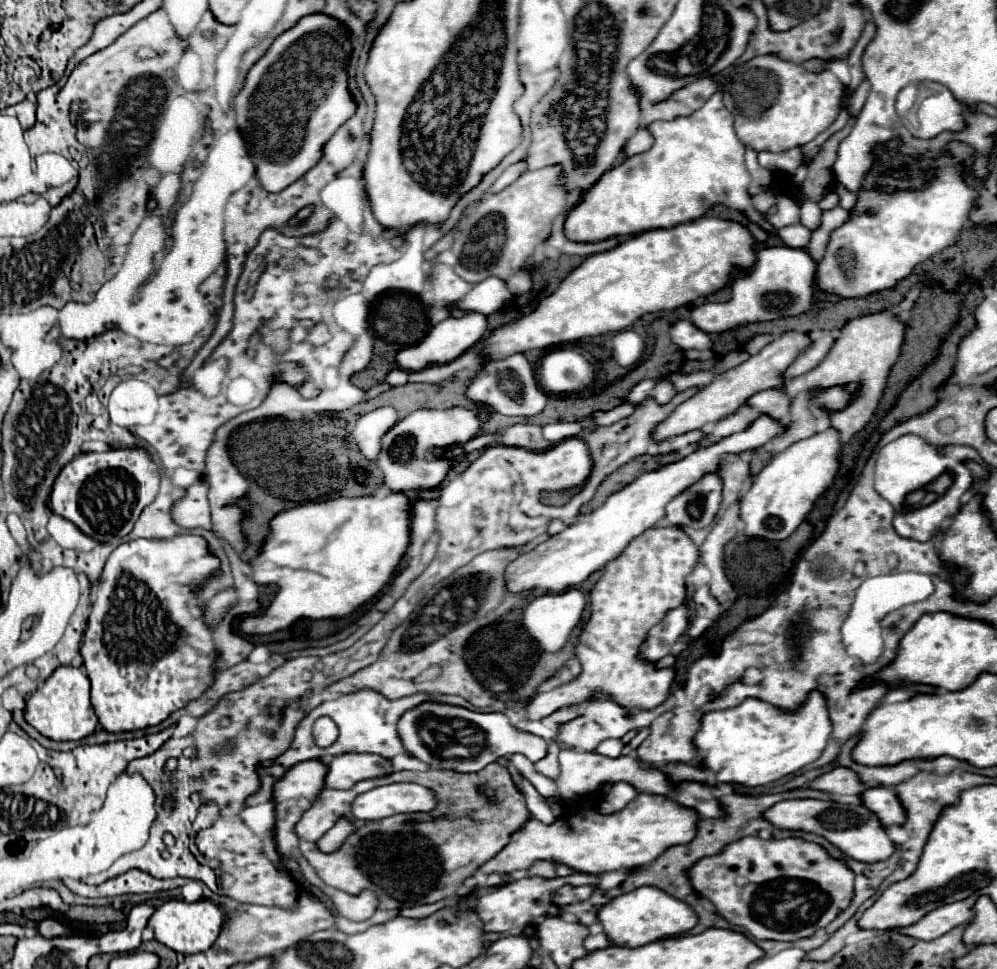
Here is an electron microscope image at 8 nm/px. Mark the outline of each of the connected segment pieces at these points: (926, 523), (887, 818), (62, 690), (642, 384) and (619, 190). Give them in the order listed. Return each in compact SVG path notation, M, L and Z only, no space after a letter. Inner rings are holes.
M904 435L880 449L878 461L876 461L876 471L874 471L876 491L886 501L892 503L892 507L896 511L894 529L902 537L928 541L930 537L934 537L938 533L942 519L946 515L952 515L958 511L960 497L972 485L972 475L962 465L962 461L964 459L980 461L980 457L950 457L950 455L954 455L954 447L946 447L946 455L942 455L936 447L926 445L916 435ZM938 477L948 477L948 485L940 493L936 493L932 489L932 485Z
M870 787L862 793L862 801L868 809L872 809L884 827L890 825L902 825L906 811L902 809L900 797L894 789L888 787Z
M60 665L42 687L38 687L26 701L26 721L38 729L44 737L54 741L78 741L94 733L98 727L98 715L90 703L88 675L72 665Z
M666 376L654 379L644 379L640 381L633 388L631 388L626 402L632 406L639 405L645 399L645 397L651 393L651 389L656 386L656 383L659 381L664 381L665 379Z
M716 91L688 117L654 121L648 129L654 135L650 151L608 169L582 193L582 199L566 217L564 233L568 239L592 243L650 229L671 228L682 221L702 217L714 203L740 209L748 217L760 215L748 197L750 173L744 163L744 143L736 137L734 117L722 103L722 91Z

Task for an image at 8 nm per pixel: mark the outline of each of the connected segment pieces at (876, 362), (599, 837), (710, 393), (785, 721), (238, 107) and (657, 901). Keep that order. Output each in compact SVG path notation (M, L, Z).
M880 309L870 315L848 319L846 325L838 331L830 353L812 371L790 379L786 393L806 395L806 393L810 393L810 389L820 389L820 387L828 387L828 385L844 385L844 383L860 383L862 385L860 397L848 409L828 413L832 427L836 427L840 431L842 443L848 443L870 421L870 417L878 405L878 399L886 385L890 367L894 365L894 361L900 355L900 347L904 341L904 329L906 329L906 325L904 325L902 317L898 313L894 313L892 309Z
M638 793L626 809L614 815L600 815L596 811L596 799L586 799L576 813L564 813L554 825L530 819L512 841L488 863L482 865L482 873L512 873L528 869L538 859L552 859L554 863L566 863L574 871L600 875L606 871L632 871L642 865L650 865L660 853L674 845L688 845L696 835L696 821L700 815L692 807L684 807L664 795Z
M786 331L780 335L780 339L774 339L770 345L766 345L758 355L752 355L748 361L720 373L714 377L714 381L710 385L706 385L704 389L700 389L694 397L690 397L688 401L684 401L666 421L662 421L656 431L654 437L656 439L666 439L672 435L680 435L680 433L688 433L692 429L702 429L708 423L716 423L722 421L726 417L730 417L732 413L736 413L736 409L740 409L740 405L744 405L744 401L748 401L748 397L766 391L766 389L784 389L786 385L786 369L796 361L796 357L806 351L806 347L812 343L808 333L800 333L800 331Z
M810 691L796 709L784 711L760 699L744 699L740 705L722 711L708 711L696 733L696 747L706 753L704 767L716 777L716 783L732 783L758 787L772 783L784 775L796 773L804 765L816 761L828 743L832 723L824 693Z
M310 13L278 35L268 51L250 67L244 87L234 97L234 111L238 131L244 137L254 165L258 165L258 181L266 191L278 193L310 171L322 159L322 149L336 129L356 113L358 105L348 87L350 51L350 29L344 23L324 13Z
M640 887L612 899L608 905L604 905L604 909L600 909L598 919L608 939L614 945L624 945L624 947L642 947L664 937L682 935L698 923L698 917L690 905L668 895L658 887Z

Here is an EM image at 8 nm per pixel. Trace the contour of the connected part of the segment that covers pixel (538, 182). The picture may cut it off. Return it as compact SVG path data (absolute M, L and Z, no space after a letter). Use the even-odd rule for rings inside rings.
M560 163L520 175L500 193L486 195L462 221L454 237L452 253L458 257L454 271L468 283L476 285L486 277L498 277L506 283L512 295L522 295L532 289L532 275L528 265L536 245L540 245L552 229L554 219L566 207L564 169Z

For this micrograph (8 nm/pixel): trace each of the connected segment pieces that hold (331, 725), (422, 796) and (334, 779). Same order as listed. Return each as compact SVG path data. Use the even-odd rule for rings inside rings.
M320 717L314 723L314 743L318 747L330 747L338 739L338 725L330 717Z
M418 783L382 785L357 796L352 816L364 821L381 820L398 813L428 813L436 809L436 793Z
M342 753L334 757L326 775L326 787L350 789L356 781L392 773L392 761L372 753Z

